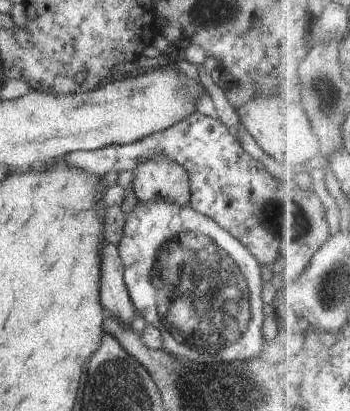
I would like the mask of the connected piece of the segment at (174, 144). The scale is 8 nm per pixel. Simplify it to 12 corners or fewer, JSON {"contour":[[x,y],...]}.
{"contour":[[191,113],[63,161],[103,177],[163,155],[189,205],[293,282],[333,236],[306,175]]}

